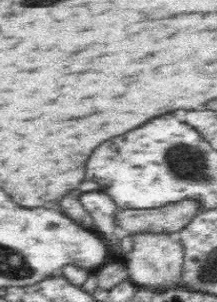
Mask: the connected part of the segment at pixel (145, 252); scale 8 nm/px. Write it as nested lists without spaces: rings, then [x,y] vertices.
[[[136,230],[130,234],[134,240],[131,252],[125,254],[129,278],[139,286],[175,286],[185,261],[182,241],[173,239],[168,231]]]

